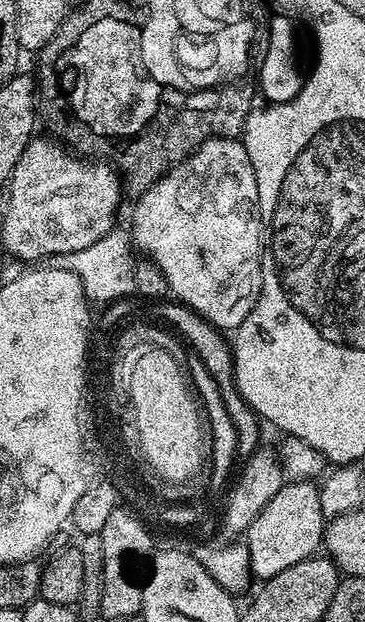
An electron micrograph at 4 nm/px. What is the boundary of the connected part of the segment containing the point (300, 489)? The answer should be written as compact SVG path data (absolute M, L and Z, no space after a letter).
M290 480L283 483L281 490L268 502L268 506L264 506L264 510L260 510L252 526L244 533L251 573L263 582L313 557L323 547L327 523L327 517L320 510L320 494L311 481Z

